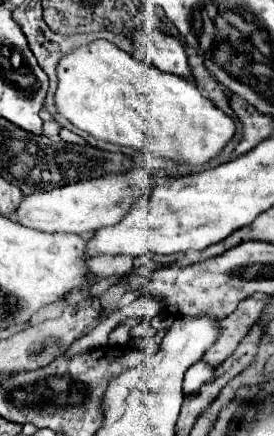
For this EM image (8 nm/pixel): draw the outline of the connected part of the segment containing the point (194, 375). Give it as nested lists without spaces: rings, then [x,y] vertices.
[[[199,360],[195,362],[193,366],[189,366],[189,370],[185,372],[185,378],[183,378],[183,392],[185,394],[193,394],[197,392],[197,388],[201,388],[205,382],[209,382],[215,374],[215,366],[207,364],[205,360]]]

